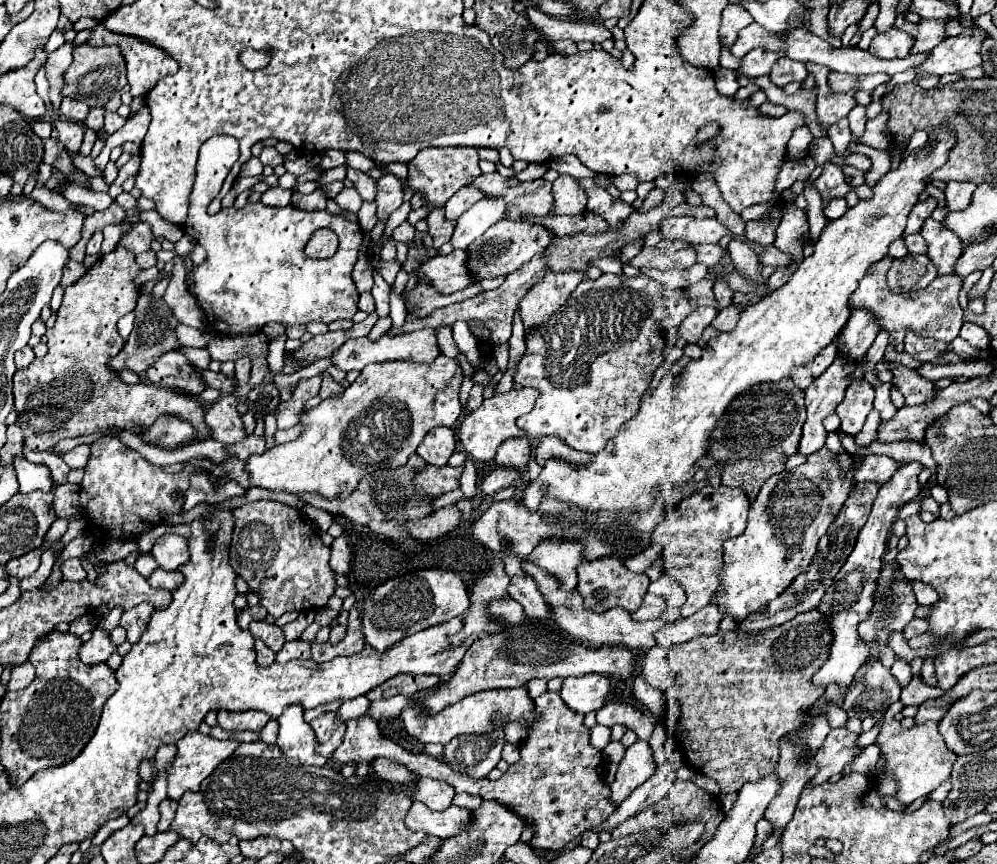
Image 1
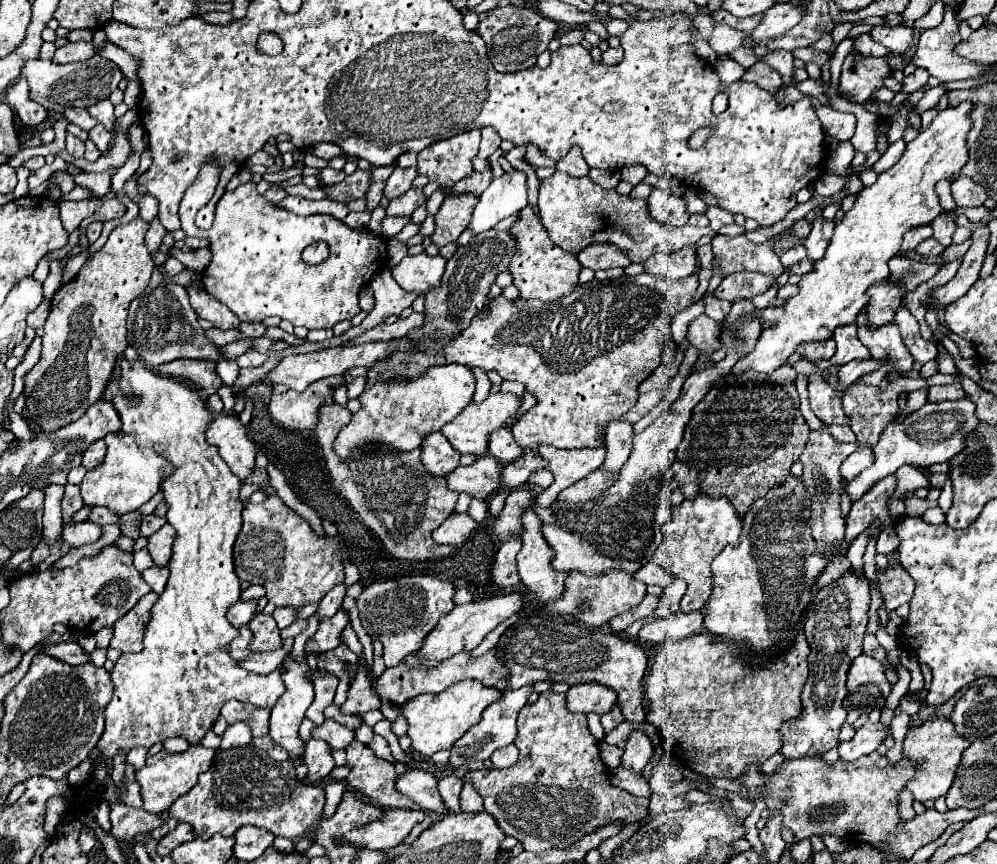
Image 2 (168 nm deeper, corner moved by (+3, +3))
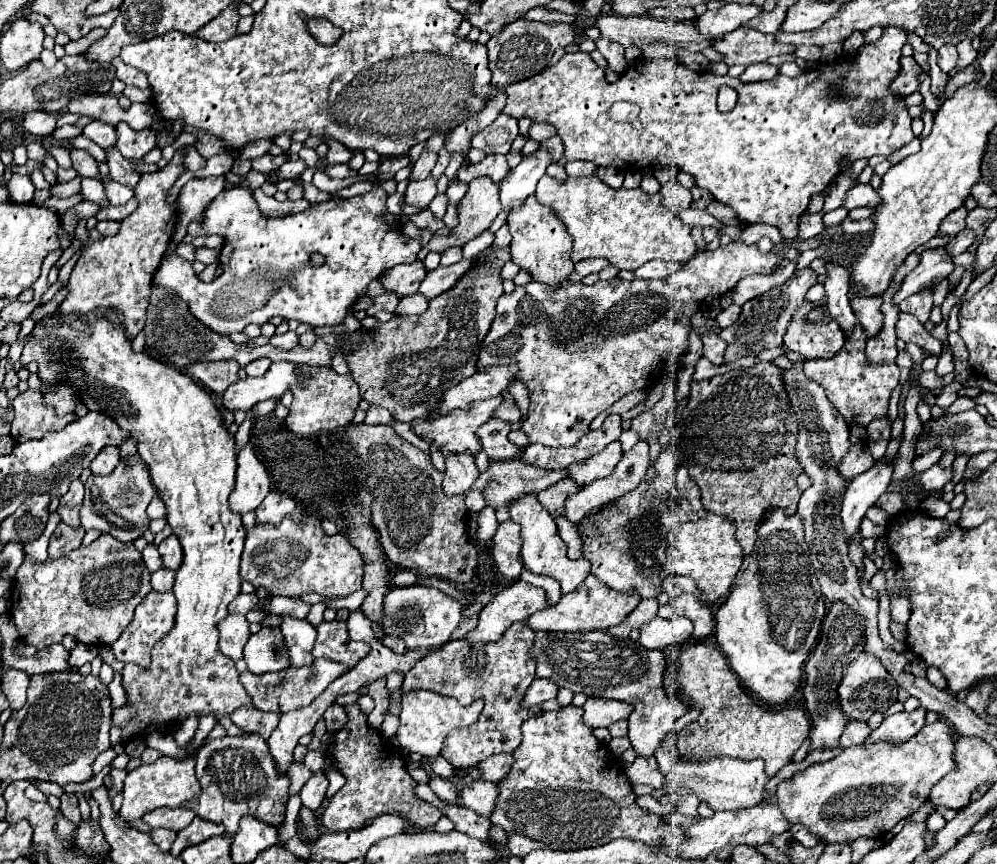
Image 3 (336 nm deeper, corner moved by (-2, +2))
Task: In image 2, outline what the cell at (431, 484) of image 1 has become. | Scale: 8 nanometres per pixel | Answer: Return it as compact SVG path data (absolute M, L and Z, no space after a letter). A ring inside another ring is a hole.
M483 455L473 465L457 467L453 473L447 473L443 479L447 481L447 489L453 489L457 493L465 491L475 499L485 501L495 489L499 489L501 467L503 465L497 463L497 471L495 471L495 459Z

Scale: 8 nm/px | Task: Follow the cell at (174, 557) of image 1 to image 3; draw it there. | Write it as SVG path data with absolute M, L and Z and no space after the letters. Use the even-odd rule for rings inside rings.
M172 534L166 540L162 540L160 546L158 546L158 550L160 550L160 556L162 556L164 568L178 570L178 566L182 564L182 546L180 546L178 536Z

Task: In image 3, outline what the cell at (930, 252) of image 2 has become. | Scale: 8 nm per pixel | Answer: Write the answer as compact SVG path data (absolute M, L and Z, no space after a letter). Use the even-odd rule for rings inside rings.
M966 226L966 228L962 230L962 234L954 236L952 242L948 242L948 252L950 252L952 256L958 256L958 254L966 252L966 250L972 246L974 240L976 240L976 232Z

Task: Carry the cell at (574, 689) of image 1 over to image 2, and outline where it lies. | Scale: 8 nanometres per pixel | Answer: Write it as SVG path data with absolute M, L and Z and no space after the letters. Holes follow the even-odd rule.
M581 683L571 685L567 695L567 707L571 713L607 713L617 703L617 693L605 685L593 683Z

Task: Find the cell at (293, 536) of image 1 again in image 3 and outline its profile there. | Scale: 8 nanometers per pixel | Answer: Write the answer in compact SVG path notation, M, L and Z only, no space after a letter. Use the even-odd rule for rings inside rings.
M306 516L304 522L306 524L296 524L292 518L284 518L280 526L256 524L254 528L250 528L242 552L240 576L254 586L266 588L274 596L302 596L306 592L318 592L320 596L332 600L332 598L346 598L352 592L356 592L362 584L362 566L364 566L360 552L348 542L348 538L344 538L344 534L326 536L318 518Z

